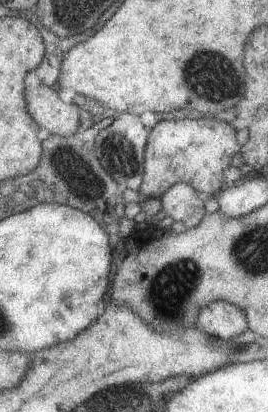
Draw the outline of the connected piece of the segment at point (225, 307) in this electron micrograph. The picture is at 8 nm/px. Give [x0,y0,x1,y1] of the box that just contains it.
[194,301,247,341]

